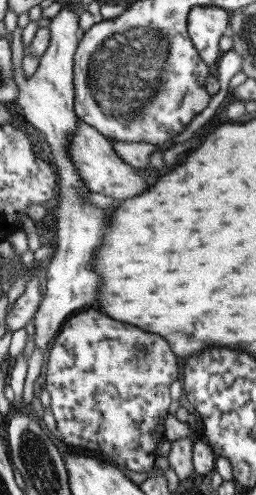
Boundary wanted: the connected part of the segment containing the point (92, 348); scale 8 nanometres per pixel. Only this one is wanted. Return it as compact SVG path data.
M93 307L83 309L71 315L60 328L59 334L55 336L50 348L49 358L47 362L47 370L45 370L46 382L43 385L49 392L51 398L50 409L57 422L57 430L61 437L59 438L70 448L85 448L85 450L92 450L92 452L103 452L107 454L111 460L116 461L119 465L125 466L133 472L147 472L154 466L155 459L158 455L158 444L164 438L165 434L165 418L169 414L169 406L171 406L171 397L169 395L169 386L175 380L181 379L181 364L179 358L175 358L175 354L169 350L169 344L149 332L143 332L131 324L119 324L117 320L111 320L109 316L93 310Z

